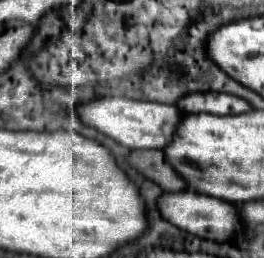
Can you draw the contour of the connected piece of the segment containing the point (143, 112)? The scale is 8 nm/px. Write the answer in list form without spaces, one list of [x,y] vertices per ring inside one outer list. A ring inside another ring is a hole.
[[[102,97],[90,99],[86,103],[76,105],[76,115],[80,121],[98,133],[118,141],[128,149],[162,149],[174,135],[176,123],[180,121],[182,111],[176,105],[152,103],[152,101],[136,101],[128,97]]]

